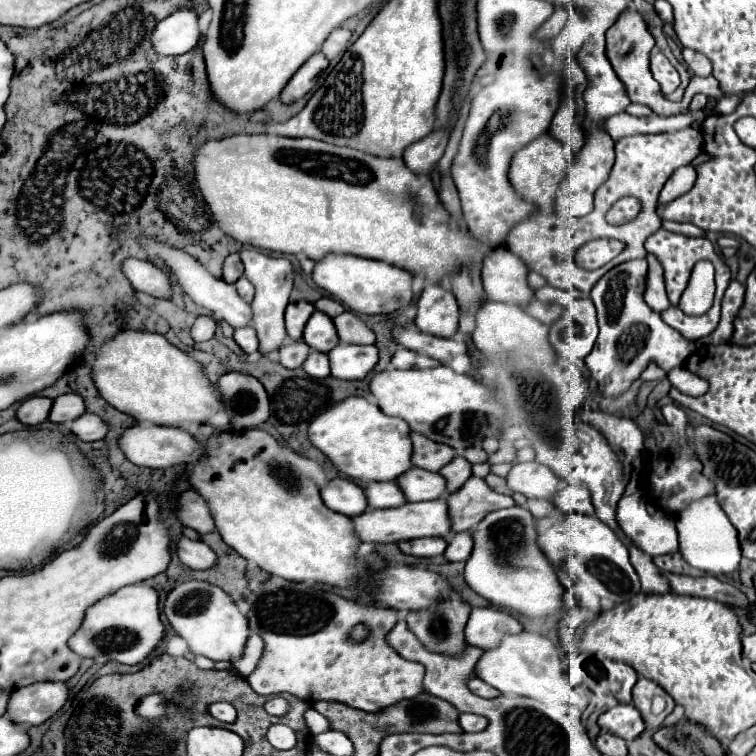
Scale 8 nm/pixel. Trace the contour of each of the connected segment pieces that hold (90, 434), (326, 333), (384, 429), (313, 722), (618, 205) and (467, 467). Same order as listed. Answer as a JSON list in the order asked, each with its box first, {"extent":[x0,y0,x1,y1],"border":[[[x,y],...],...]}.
[{"extent":[70,413,108,441],"border":[[[84,413],[76,421],[72,421],[70,423],[70,429],[82,441],[100,441],[108,433],[108,425],[102,423],[102,419],[98,415],[92,415],[92,413]]]},{"extent":[302,311,338,353],"border":[[[314,311],[312,319],[308,319],[306,327],[304,327],[304,335],[302,339],[316,351],[320,353],[328,353],[338,345],[338,335],[336,335],[336,327],[332,323],[332,319],[328,315],[324,315],[322,311]]]},{"extent":[308,397,412,483],"border":[[[350,397],[318,413],[310,423],[308,439],[336,465],[336,469],[346,473],[350,479],[362,479],[372,483],[372,481],[398,481],[406,471],[412,469],[412,441],[406,433],[410,433],[410,427],[402,419],[384,415],[378,405],[370,403],[364,397]]]},{"extent":[304,707,330,735],"border":[[[310,707],[304,714],[306,724],[313,735],[323,733],[330,729],[330,723],[322,714]]]},{"extent":[606,197,641,225],"border":[[[624,197],[618,200],[607,212],[606,220],[612,225],[624,225],[636,216],[641,210],[641,203],[634,197]]]},{"extent":[440,453,472,495],"border":[[[458,453],[456,459],[452,459],[452,463],[444,465],[440,469],[440,475],[448,481],[448,495],[450,495],[464,483],[464,479],[468,479],[472,475],[472,465]]]}]

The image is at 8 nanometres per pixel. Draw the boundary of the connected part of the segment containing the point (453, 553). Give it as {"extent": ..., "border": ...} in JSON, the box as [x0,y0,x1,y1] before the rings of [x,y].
{"extent":[444,531,472,561],"border":[[[462,531],[450,539],[444,557],[448,561],[466,561],[470,553],[472,553],[472,531]]]}

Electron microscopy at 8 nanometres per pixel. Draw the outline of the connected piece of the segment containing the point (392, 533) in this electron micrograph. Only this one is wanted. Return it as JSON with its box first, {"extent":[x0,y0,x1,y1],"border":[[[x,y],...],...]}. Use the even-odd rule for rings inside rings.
{"extent":[352,499,452,543],"border":[[[446,499],[424,501],[424,503],[406,503],[406,505],[394,507],[394,509],[364,511],[364,515],[354,517],[352,521],[356,525],[356,535],[360,535],[360,541],[364,541],[364,543],[398,543],[398,541],[420,539],[420,537],[448,539],[448,535],[452,533]]]}

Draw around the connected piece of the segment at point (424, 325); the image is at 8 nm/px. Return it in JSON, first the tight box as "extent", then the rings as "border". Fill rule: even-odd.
{"extent":[416,285,458,339],"border":[[[426,285],[418,299],[416,327],[422,333],[450,339],[458,331],[458,303],[442,285]]]}

